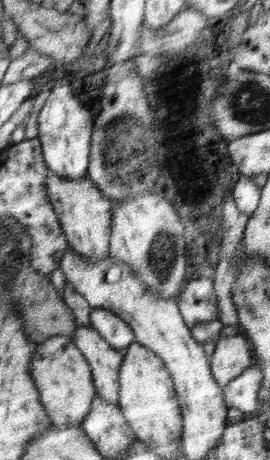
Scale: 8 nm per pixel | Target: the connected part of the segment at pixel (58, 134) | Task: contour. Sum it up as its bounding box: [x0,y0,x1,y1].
[37,74,94,181]

